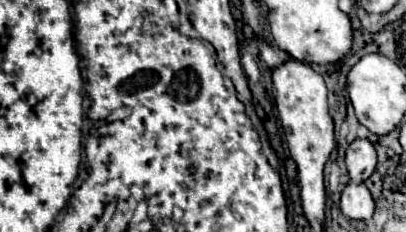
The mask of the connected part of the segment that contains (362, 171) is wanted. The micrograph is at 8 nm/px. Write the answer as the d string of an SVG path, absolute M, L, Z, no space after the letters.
M354 140L346 150L346 166L352 182L364 182L376 168L376 150L370 140Z

